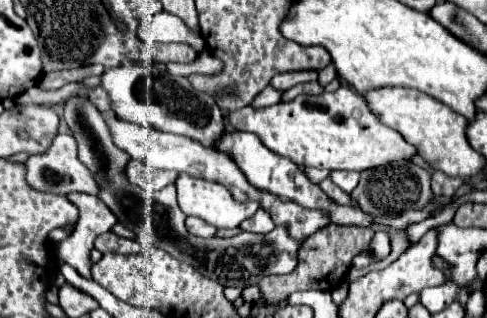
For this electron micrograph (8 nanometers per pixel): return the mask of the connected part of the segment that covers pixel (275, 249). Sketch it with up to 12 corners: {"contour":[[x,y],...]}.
{"contour":[[87,98],[65,100],[79,160],[117,220],[223,286],[291,274],[297,242],[269,234],[197,238],[175,186],[143,192]]}

